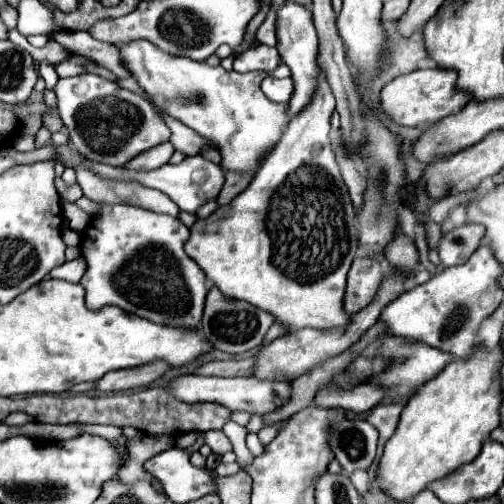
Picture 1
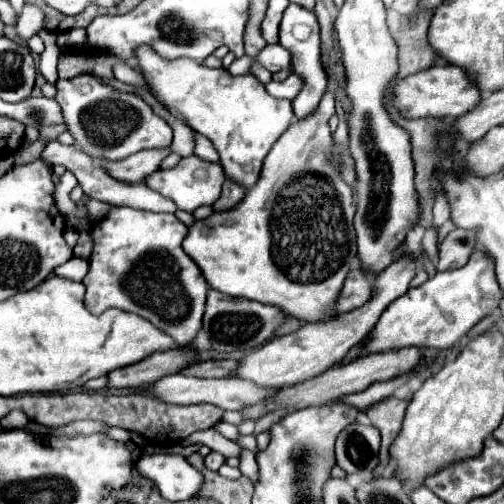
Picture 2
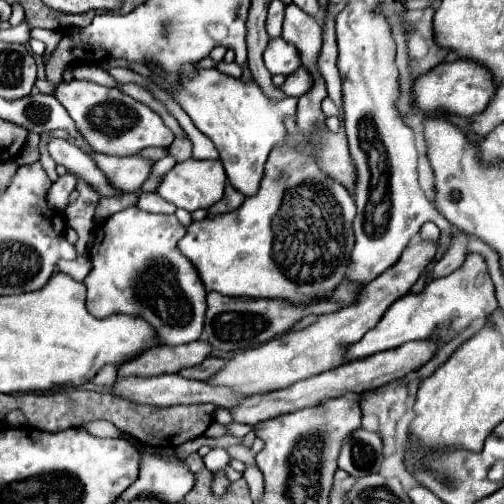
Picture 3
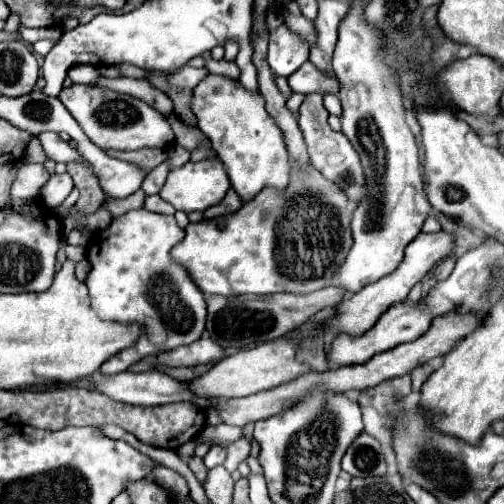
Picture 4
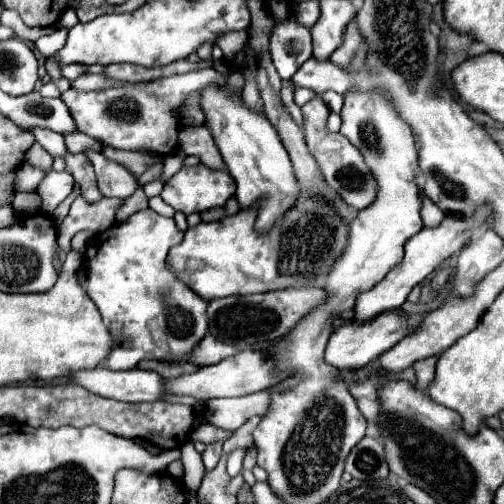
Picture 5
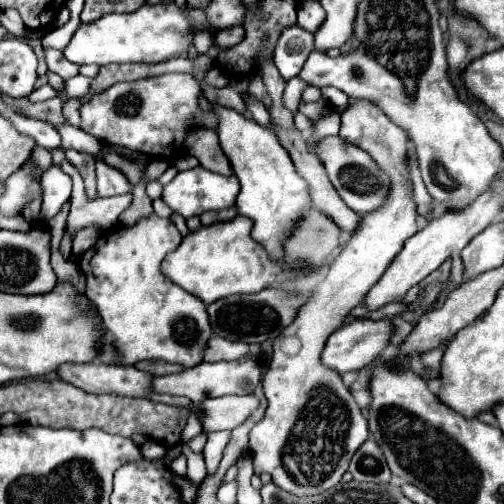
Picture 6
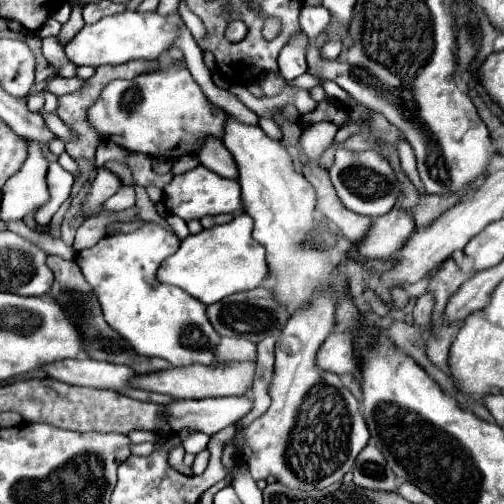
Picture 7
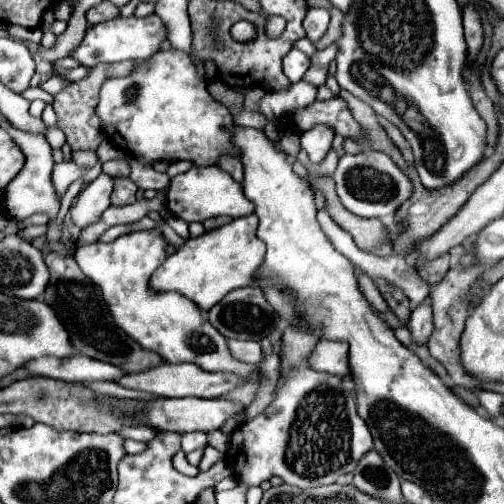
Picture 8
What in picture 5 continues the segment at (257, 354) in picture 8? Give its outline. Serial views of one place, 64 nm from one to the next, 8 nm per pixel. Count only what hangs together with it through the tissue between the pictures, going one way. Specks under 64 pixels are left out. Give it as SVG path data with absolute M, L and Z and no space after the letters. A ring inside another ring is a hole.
M204 336L204 340L186 356L186 362L192 362L196 366L208 366L208 364L216 364L228 356L234 356L238 350L230 344L224 344L220 340L216 340L214 336Z

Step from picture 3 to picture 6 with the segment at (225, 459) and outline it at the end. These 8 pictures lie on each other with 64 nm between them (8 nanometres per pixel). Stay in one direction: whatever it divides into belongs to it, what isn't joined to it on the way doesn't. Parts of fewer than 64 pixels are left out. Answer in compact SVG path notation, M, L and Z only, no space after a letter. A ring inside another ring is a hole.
M212 432L208 434L208 439L203 450L204 460L207 468L207 475L214 474L220 460L222 460L222 450L230 440L230 432Z

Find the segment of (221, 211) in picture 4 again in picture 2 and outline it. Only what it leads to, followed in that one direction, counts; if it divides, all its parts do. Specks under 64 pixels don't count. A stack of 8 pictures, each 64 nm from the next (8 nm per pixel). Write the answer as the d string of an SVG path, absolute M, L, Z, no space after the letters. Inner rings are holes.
M226 180L224 182L224 188L222 188L222 194L220 198L212 204L214 210L226 210L226 208L232 208L238 200L242 200L242 196L246 194L246 188L234 180Z

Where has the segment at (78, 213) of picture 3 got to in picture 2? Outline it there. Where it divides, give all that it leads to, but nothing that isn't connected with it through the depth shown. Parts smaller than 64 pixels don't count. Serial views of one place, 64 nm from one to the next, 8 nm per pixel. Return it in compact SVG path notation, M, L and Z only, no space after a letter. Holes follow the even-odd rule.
M80 230L80 240L78 244L74 246L74 256L80 256L80 258L88 258L92 252L92 238L86 230Z

